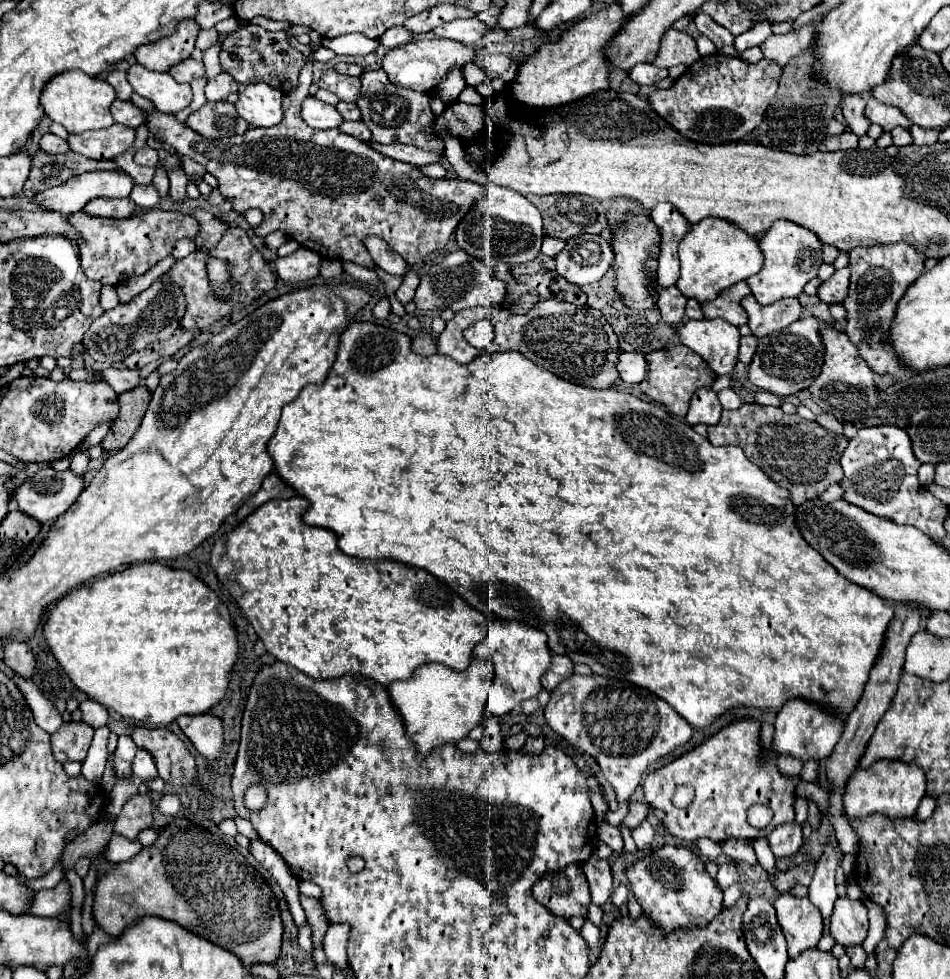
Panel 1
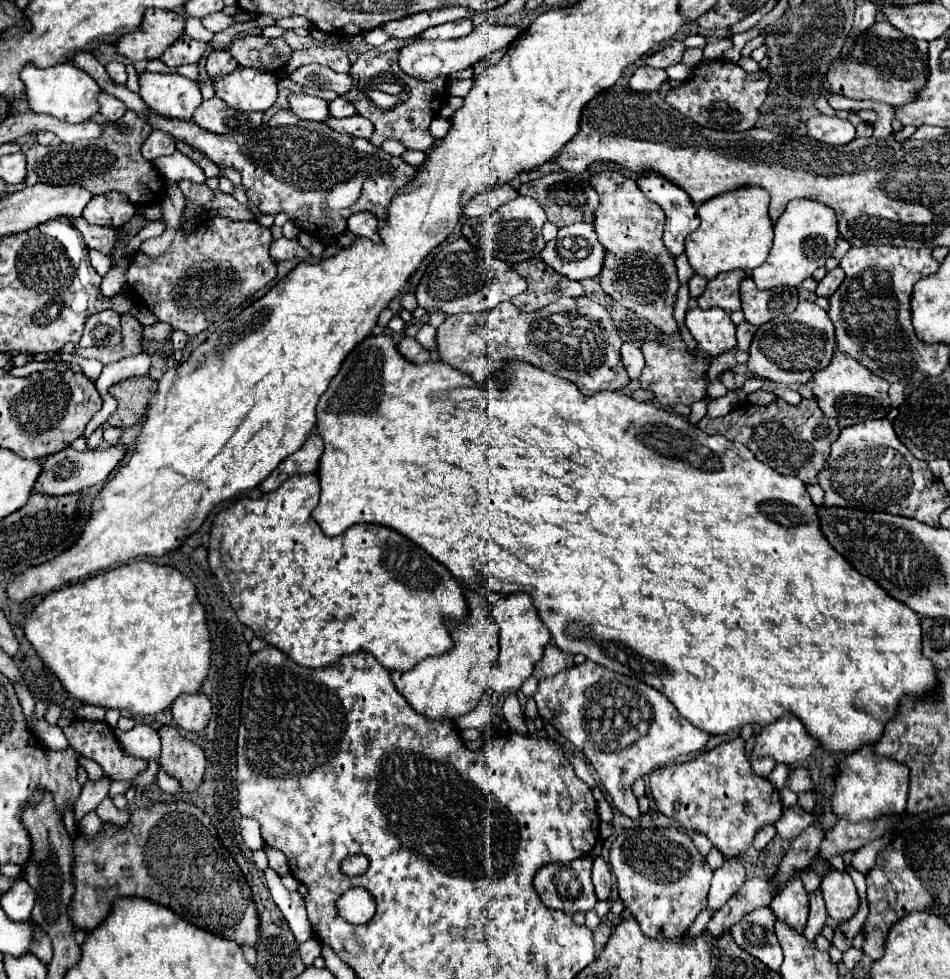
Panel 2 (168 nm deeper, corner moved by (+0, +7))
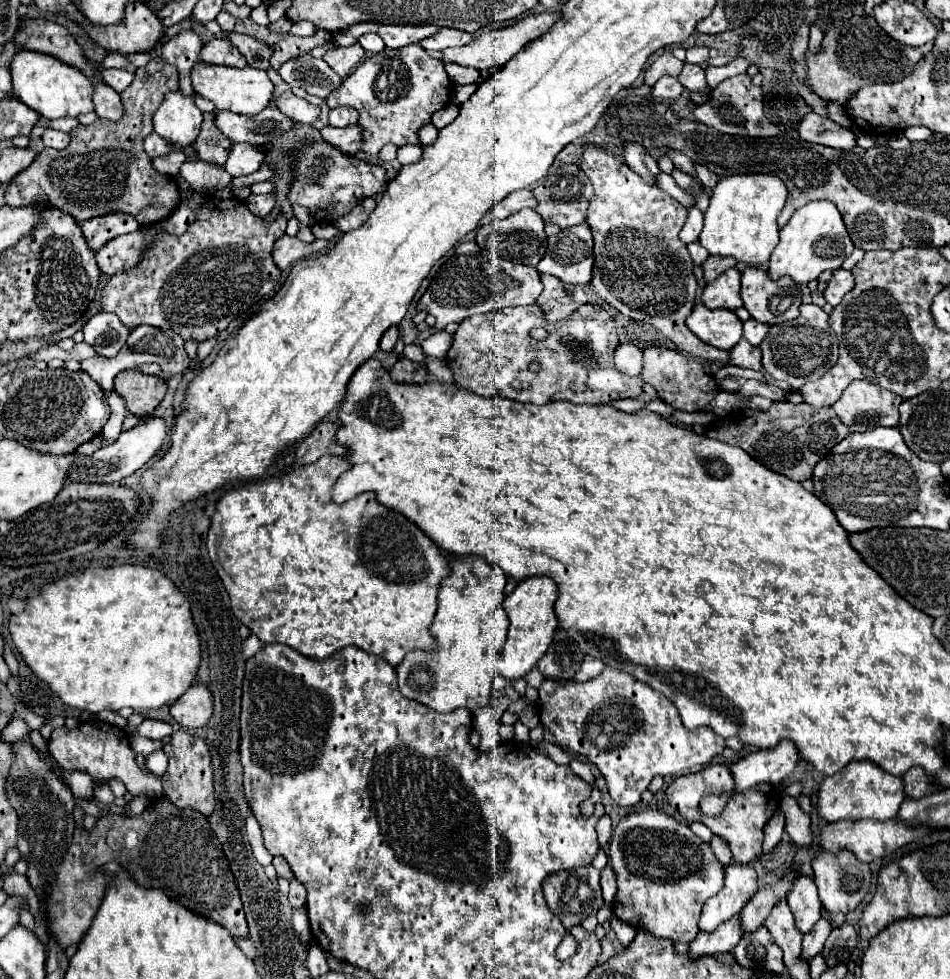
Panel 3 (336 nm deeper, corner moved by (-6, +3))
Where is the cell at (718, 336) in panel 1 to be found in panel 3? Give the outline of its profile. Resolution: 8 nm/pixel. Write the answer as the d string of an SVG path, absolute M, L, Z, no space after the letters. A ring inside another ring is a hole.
M696 304L686 324L702 342L720 350L732 350L742 338L742 322L732 310L710 310Z

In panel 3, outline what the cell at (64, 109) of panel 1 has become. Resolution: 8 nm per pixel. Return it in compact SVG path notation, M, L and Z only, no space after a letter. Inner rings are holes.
M20 50L12 58L10 64L10 74L12 74L12 86L18 96L28 108L36 110L44 118L64 118L64 116L80 116L86 112L94 110L94 84L78 70L72 68L52 56L40 54L40 52L30 52L30 50Z

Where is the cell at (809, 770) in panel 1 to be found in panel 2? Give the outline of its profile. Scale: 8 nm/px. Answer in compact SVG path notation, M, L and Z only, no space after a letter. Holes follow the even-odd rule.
M802 766L792 768L792 770L790 770L790 776L788 776L786 786L788 786L792 792L796 792L796 794L812 790L812 780L810 780L808 770L806 770L806 768L802 768Z

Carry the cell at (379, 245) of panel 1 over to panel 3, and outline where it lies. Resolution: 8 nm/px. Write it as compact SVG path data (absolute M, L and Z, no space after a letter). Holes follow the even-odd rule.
M366 198L366 200L362 200L360 204L356 204L348 216L338 218L338 220L336 220L336 226L340 228L340 232L348 232L348 230L360 228L360 226L368 220L368 216L370 216L370 212L372 212L374 208L376 208L376 202L374 202L372 198Z

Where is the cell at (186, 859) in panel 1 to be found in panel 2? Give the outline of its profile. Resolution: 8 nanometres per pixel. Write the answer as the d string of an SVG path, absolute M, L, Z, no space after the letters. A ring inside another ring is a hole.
M156 802L148 806L152 810L140 808L130 814L124 828L116 824L102 824L100 832L86 840L82 834L74 838L74 896L70 902L70 920L76 928L94 930L110 912L110 906L120 896L140 896L150 898L158 904L172 908L178 916L190 924L204 928L238 944L256 944L258 940L258 916L250 894L250 888L240 876L240 868L220 844L212 820L190 802Z

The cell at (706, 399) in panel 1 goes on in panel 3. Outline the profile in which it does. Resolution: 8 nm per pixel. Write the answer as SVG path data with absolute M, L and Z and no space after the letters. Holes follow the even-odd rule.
M744 338L730 350L730 364L740 366L740 368L752 368L752 370L762 370L760 364L760 348L750 346Z

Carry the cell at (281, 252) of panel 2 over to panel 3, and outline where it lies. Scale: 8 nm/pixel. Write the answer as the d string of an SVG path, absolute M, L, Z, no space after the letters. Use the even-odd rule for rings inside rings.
M282 236L276 244L274 244L274 252L272 258L276 262L276 266L280 270L286 270L288 266L292 266L294 262L302 260L302 258L310 258L318 252L322 252L328 246L326 240L314 240L312 244L306 244L298 238L290 238L290 236Z

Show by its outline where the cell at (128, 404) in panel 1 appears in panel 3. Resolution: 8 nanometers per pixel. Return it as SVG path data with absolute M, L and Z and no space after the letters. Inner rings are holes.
M124 370L116 376L114 390L126 398L128 412L142 420L154 412L168 388L158 376L148 376L138 370Z

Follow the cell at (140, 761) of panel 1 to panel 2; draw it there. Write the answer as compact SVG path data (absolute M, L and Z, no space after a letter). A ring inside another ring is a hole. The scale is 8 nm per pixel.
M138 724L128 732L122 732L116 728L116 738L120 740L124 752L136 758L158 758L160 756L160 738L156 728L148 724Z

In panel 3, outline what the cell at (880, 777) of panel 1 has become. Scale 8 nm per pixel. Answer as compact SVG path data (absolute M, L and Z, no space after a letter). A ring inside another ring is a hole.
M852 760L842 768L842 772L834 776L826 776L820 792L818 792L818 812L824 820L828 822L838 822L838 820L890 820L898 814L898 808L902 800L906 798L904 794L904 782L902 778L884 772L878 768L878 764L870 760Z

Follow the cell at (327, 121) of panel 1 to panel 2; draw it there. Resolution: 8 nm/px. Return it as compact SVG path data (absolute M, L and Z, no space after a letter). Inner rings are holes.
M292 92L288 96L290 110L302 120L326 120L328 118L328 102L316 96L308 96L304 92Z

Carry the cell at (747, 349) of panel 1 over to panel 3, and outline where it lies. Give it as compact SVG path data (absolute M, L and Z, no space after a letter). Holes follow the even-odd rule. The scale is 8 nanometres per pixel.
M750 318L748 322L744 322L744 338L750 344L754 344L754 346L758 346L762 342L762 338L766 336L766 332L768 332L768 326L762 324L762 322L756 322L754 318Z

